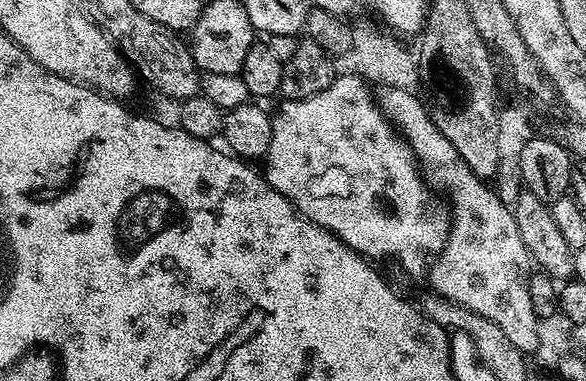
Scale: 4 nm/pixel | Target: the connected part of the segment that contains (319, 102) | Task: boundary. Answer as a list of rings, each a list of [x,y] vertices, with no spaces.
[[[341,73],[332,80],[330,87],[326,87],[326,91],[318,91],[318,95],[310,95],[310,99],[302,99],[301,101],[281,100],[279,102],[280,110],[277,113],[273,112],[271,114],[272,134],[270,135],[270,147],[262,161],[262,164],[264,164],[262,176],[268,182],[268,186],[271,189],[278,191],[287,201],[292,202],[296,210],[303,217],[308,218],[311,224],[321,225],[327,233],[332,233],[343,245],[348,245],[349,248],[360,254],[361,257],[371,259],[376,263],[380,263],[383,257],[389,257],[390,260],[397,261],[410,276],[420,277],[423,273],[425,276],[426,261],[424,265],[424,253],[436,255],[444,248],[450,228],[450,215],[445,210],[446,205],[443,200],[440,200],[440,202],[432,198],[434,196],[433,190],[430,188],[428,182],[424,180],[411,147],[396,132],[392,122],[380,112],[379,104],[374,100],[373,94],[372,97],[368,94],[368,90],[370,90],[370,85],[363,77]]]

